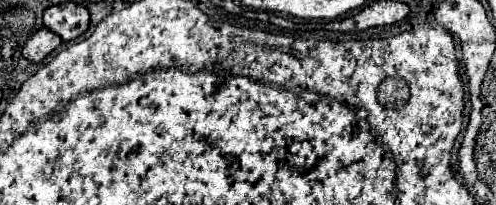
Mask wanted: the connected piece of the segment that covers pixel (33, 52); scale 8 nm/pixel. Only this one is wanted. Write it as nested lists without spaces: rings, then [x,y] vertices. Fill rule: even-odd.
[[[39,29],[23,47],[23,57],[31,63],[41,63],[49,53],[61,45],[61,37],[49,29]]]

